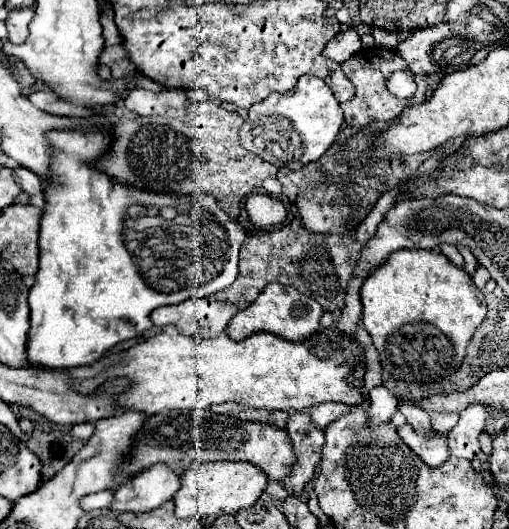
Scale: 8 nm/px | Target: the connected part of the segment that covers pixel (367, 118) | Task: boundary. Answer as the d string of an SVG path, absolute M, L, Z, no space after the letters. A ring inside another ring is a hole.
M370 49L370 51L360 51L358 55L352 55L346 63L342 63L342 71L346 73L346 77L354 83L356 87L356 95L352 101L348 103L340 103L342 111L344 111L344 121L350 127L368 127L374 121L392 121L394 117L398 117L402 113L404 107L417 105L424 101L425 94L428 91L428 83L426 77L416 76L417 91L410 99L396 99L386 91L384 81L392 75L394 69L408 69L406 61L398 55L398 51L394 49Z

